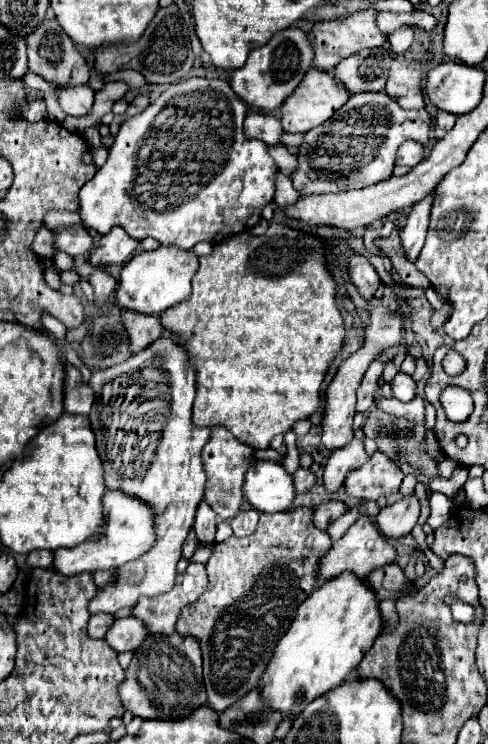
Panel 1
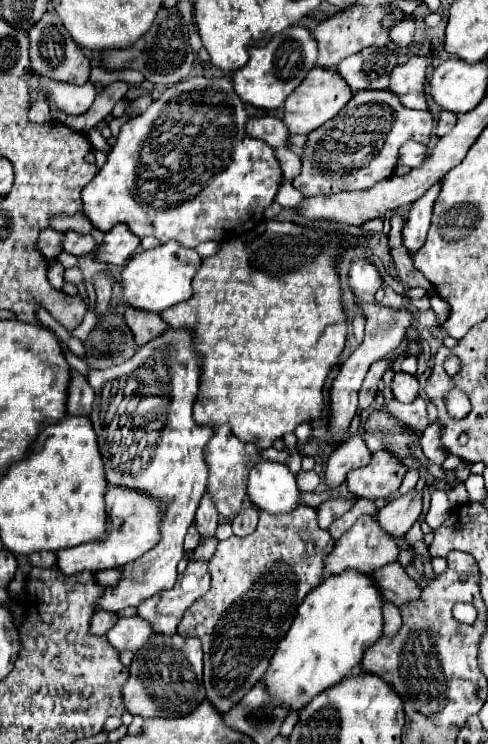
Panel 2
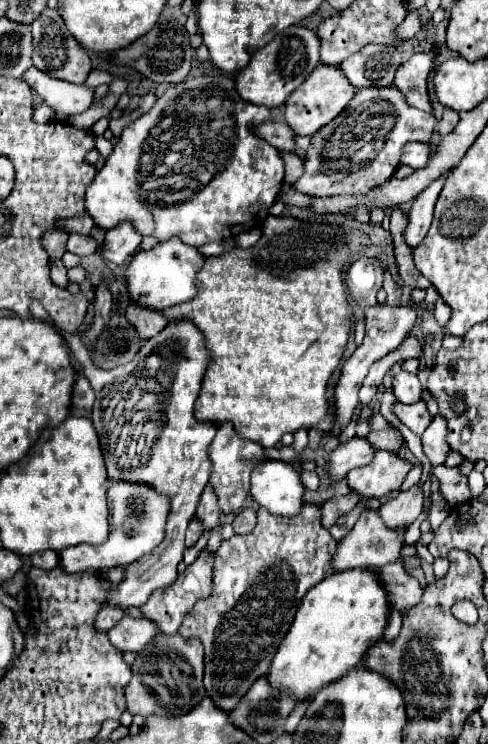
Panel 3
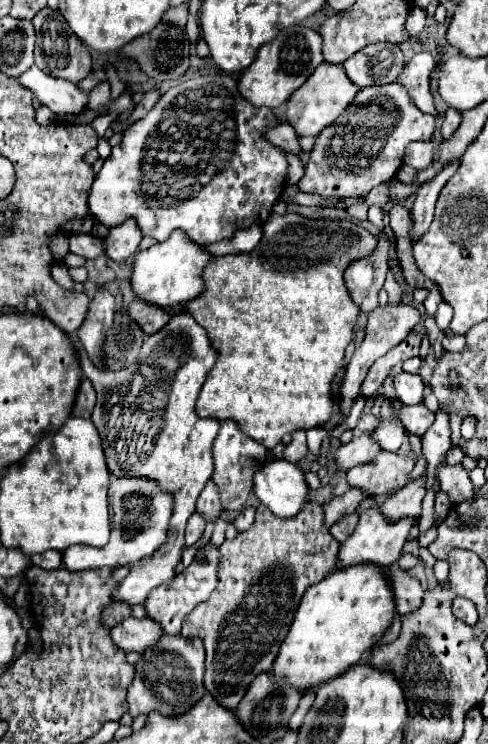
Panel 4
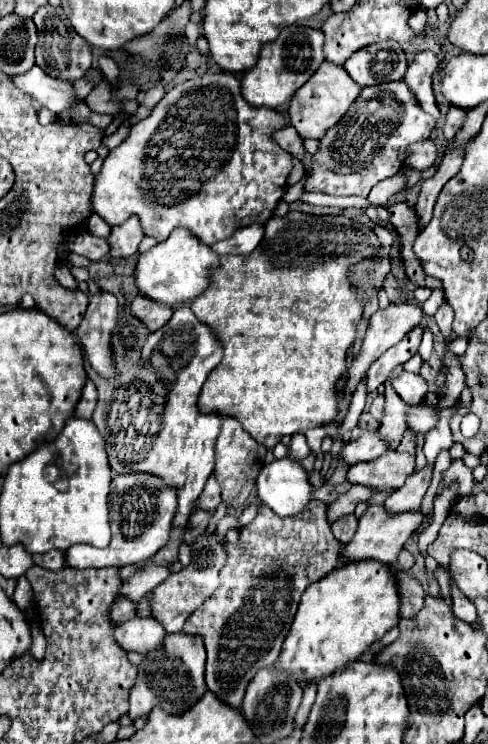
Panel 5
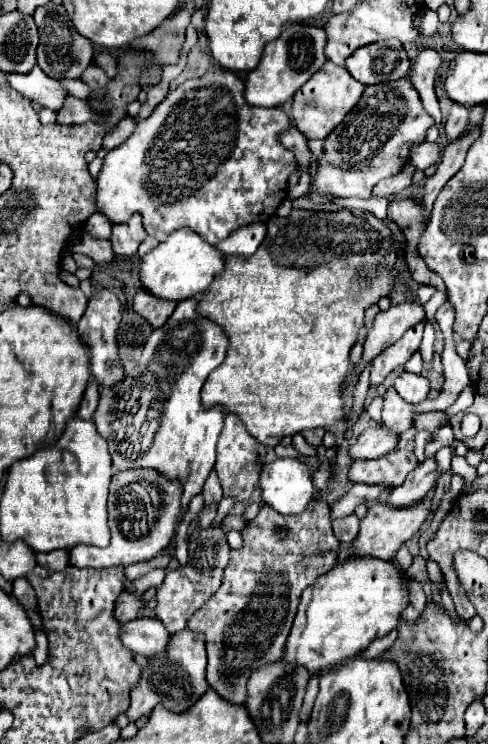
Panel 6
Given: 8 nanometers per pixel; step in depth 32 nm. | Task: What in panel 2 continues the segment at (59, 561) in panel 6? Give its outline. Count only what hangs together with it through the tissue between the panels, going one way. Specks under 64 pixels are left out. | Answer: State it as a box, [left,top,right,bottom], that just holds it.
[30,552,56,568]

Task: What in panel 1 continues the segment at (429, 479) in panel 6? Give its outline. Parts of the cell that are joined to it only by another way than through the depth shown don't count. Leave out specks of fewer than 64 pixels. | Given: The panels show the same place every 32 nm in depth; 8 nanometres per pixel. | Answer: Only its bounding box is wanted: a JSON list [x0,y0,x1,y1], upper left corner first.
[376,492,420,538]

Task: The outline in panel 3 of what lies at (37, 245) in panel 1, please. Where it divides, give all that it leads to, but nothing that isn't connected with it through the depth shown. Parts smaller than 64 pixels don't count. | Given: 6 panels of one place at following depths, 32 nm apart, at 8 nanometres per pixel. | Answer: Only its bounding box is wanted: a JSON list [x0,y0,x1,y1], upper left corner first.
[42,230,68,260]

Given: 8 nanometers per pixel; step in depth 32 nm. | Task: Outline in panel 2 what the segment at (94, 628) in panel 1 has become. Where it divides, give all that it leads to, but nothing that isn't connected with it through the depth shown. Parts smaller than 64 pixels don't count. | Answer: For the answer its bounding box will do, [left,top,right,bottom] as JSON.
[92,610,120,634]

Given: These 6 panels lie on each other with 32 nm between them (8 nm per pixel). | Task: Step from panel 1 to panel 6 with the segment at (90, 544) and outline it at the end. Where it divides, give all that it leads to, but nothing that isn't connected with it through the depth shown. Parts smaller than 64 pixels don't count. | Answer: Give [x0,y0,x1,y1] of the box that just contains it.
[70,468,180,570]

